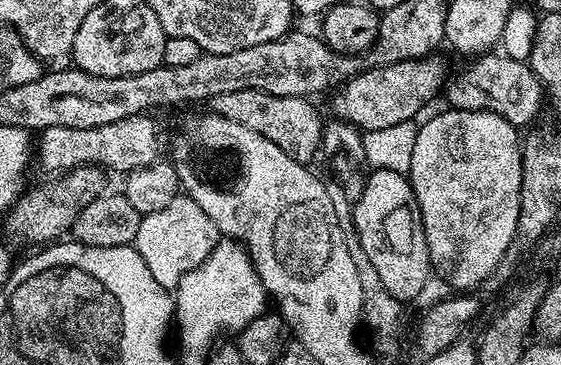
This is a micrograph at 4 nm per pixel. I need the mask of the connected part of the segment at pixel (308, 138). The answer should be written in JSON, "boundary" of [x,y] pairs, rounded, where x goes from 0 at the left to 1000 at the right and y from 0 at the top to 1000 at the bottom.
{"boundary":[[[426,249],[424,255],[396,255],[376,274],[380,307],[410,332],[424,332],[424,342],[439,342],[439,353],[453,353],[467,375],[488,386],[496,408],[503,408],[520,436],[547,449],[549,436],[565,433],[572,411],[574,323],[554,293],[547,268],[496,266],[476,260],[465,249]]]}

